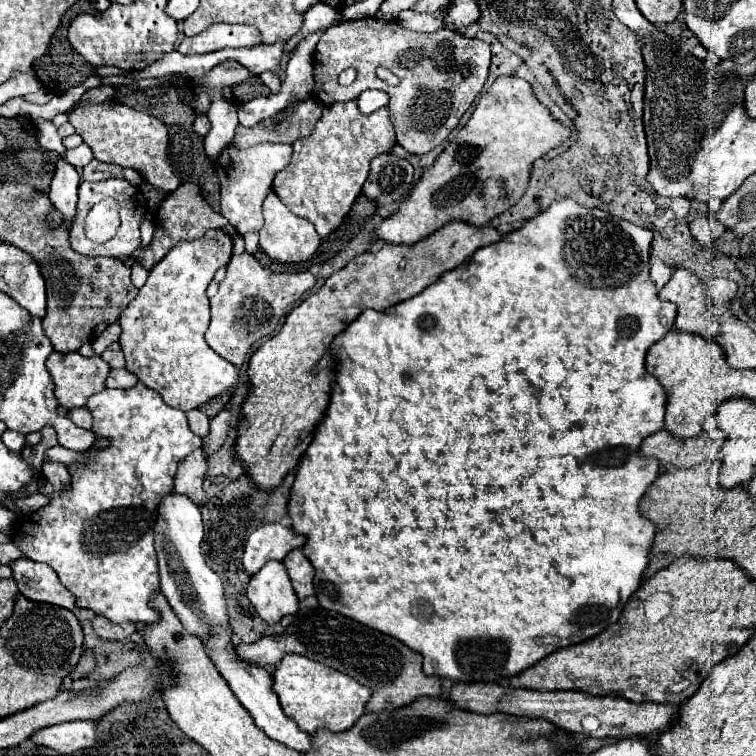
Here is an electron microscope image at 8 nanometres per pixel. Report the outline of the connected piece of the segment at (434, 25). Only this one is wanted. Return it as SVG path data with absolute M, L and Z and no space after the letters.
M403 10L397 22L401 24L401 28L413 30L413 32L435 32L443 28L441 18L437 18L435 14L415 14L411 10Z

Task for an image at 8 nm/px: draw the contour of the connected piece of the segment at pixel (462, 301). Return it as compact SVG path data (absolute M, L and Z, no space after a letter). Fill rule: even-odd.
M555 200L551 206L543 212L539 212L535 218L527 220L519 230L509 232L505 238L501 238L497 244L489 244L479 248L467 262L463 262L459 268L445 272L435 284L427 286L421 294L399 302L383 312L377 310L365 310L357 320L353 320L333 342L331 342L331 356L335 356L335 380L331 386L331 398L329 406L325 410L323 422L317 426L313 440L307 448L307 452L301 456L299 468L295 472L295 482L289 494L287 514L291 518L291 530L295 534L301 534L307 538L307 544L303 546L303 554L309 558L309 562L315 566L315 594L319 598L319 604L327 610L341 612L347 618L353 618L369 628L375 628L383 634L389 634L415 652L423 654L423 672L427 676L441 676L451 678L457 682L495 682L509 676L515 676L523 672L525 668L533 666L541 658L553 654L559 648L589 640L603 632L609 624L615 624L621 616L623 606L627 604L629 596L639 588L643 570L649 564L649 550L655 536L655 526L639 514L639 500L645 494L645 490L651 486L651 482L659 474L659 462L653 458L639 456L641 442L659 430L663 430L663 418L665 418L665 390L663 386L647 374L645 370L645 354L649 346L653 346L657 340L665 336L673 328L677 306L673 302L663 302L657 298L657 288L649 278L649 248L653 242L653 234L647 228L635 226L631 222L625 222L621 218L615 218L599 208L583 208L575 200ZM563 258L567 266L571 268L571 276L563 270Z

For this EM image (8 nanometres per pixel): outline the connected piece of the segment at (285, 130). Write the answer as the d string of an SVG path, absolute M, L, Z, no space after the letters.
M309 98L299 102L295 110L283 110L253 128L245 128L239 124L235 128L235 136L231 144L235 148L249 148L259 142L293 144L297 138L309 136L313 132L315 124L323 114L323 108L325 106L319 104L319 100Z

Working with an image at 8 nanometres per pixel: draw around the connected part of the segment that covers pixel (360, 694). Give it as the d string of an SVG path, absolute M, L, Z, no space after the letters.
M287 654L279 662L273 674L273 692L279 696L283 712L307 734L313 734L317 728L327 728L331 732L351 728L365 712L365 704L371 698L371 690L351 680L351 676L299 654Z

